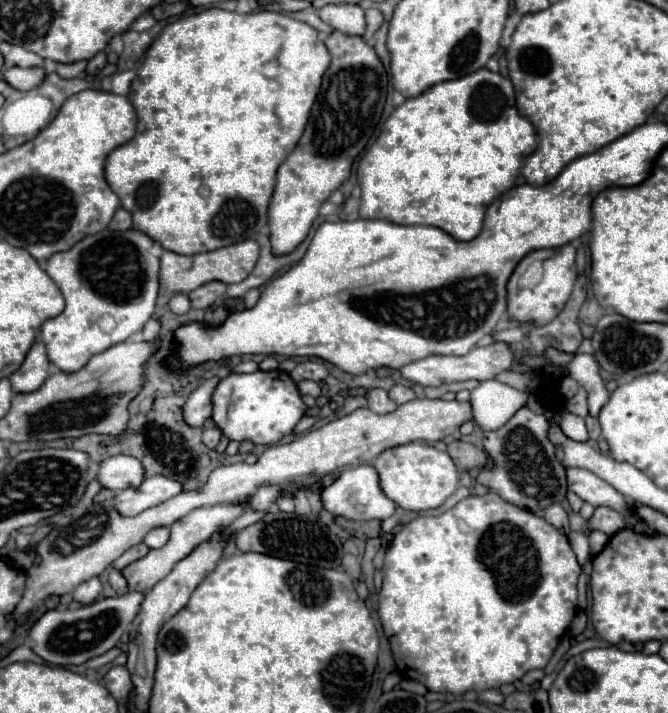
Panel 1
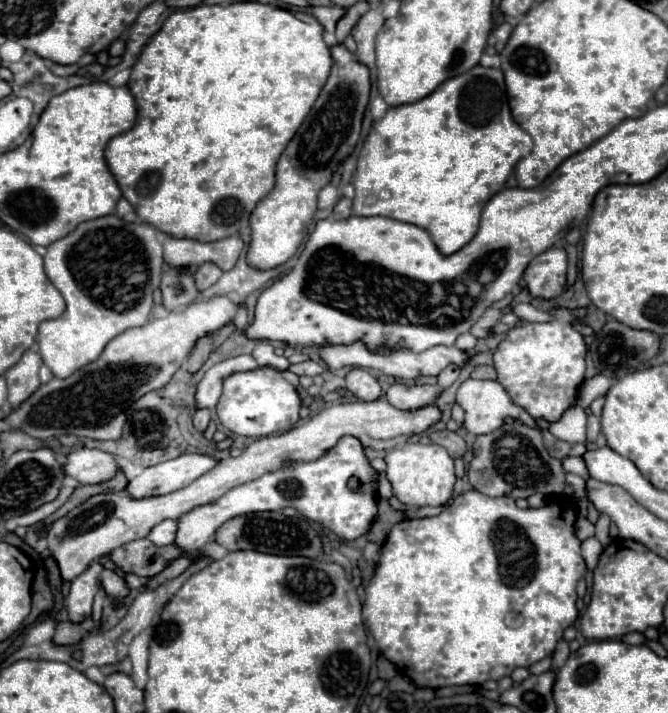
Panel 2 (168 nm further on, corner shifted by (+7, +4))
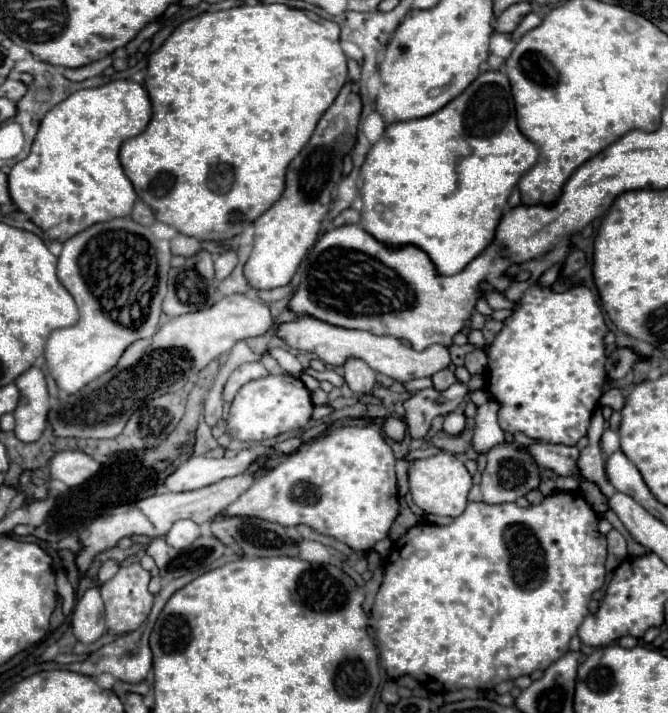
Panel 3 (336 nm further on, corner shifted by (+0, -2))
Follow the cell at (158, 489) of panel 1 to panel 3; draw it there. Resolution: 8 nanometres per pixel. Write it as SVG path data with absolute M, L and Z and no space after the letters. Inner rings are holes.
M254 446L238 452L234 458L206 458L206 456L192 456L180 468L176 468L166 480L164 488L170 492L184 492L184 490L198 490L210 486L222 478L236 476L244 472L256 458L270 456L270 446Z

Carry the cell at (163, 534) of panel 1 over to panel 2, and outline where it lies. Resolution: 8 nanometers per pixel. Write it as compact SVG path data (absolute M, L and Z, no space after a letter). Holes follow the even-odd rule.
M163 520L161 524L157 524L151 532L149 532L149 540L153 540L153 544L173 544L175 542L175 534L177 534L177 520Z

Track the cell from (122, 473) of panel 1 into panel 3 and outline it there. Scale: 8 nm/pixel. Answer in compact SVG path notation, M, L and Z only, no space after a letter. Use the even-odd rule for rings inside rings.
M60 452L50 460L50 478L56 478L68 486L80 486L92 474L100 470L100 462L96 462L92 456L84 452Z

